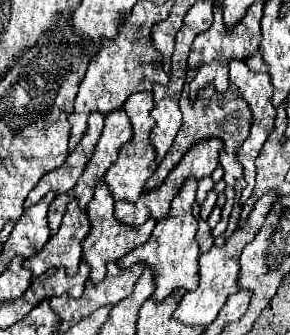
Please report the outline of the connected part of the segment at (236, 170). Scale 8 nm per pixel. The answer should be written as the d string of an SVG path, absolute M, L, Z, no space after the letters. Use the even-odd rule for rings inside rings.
M187 80L185 92L181 94L179 108L183 112L181 130L179 130L171 150L165 154L165 158L161 160L161 164L157 166L153 176L147 180L145 190L153 190L155 186L159 186L193 144L197 144L203 138L223 138L225 146L221 148L221 166L225 170L225 182L229 186L233 186L237 194L241 194L241 190L245 188L245 180L243 180L243 166L237 160L237 150L249 136L249 126L253 124L253 114L249 114L249 104L245 102L245 98L241 98L241 94L237 94L237 90L233 90L233 84L231 84L229 90L225 90L225 94L217 94L217 90L213 90L213 86L205 86L205 90L201 90L201 94L195 100L191 100L189 98L189 80Z

